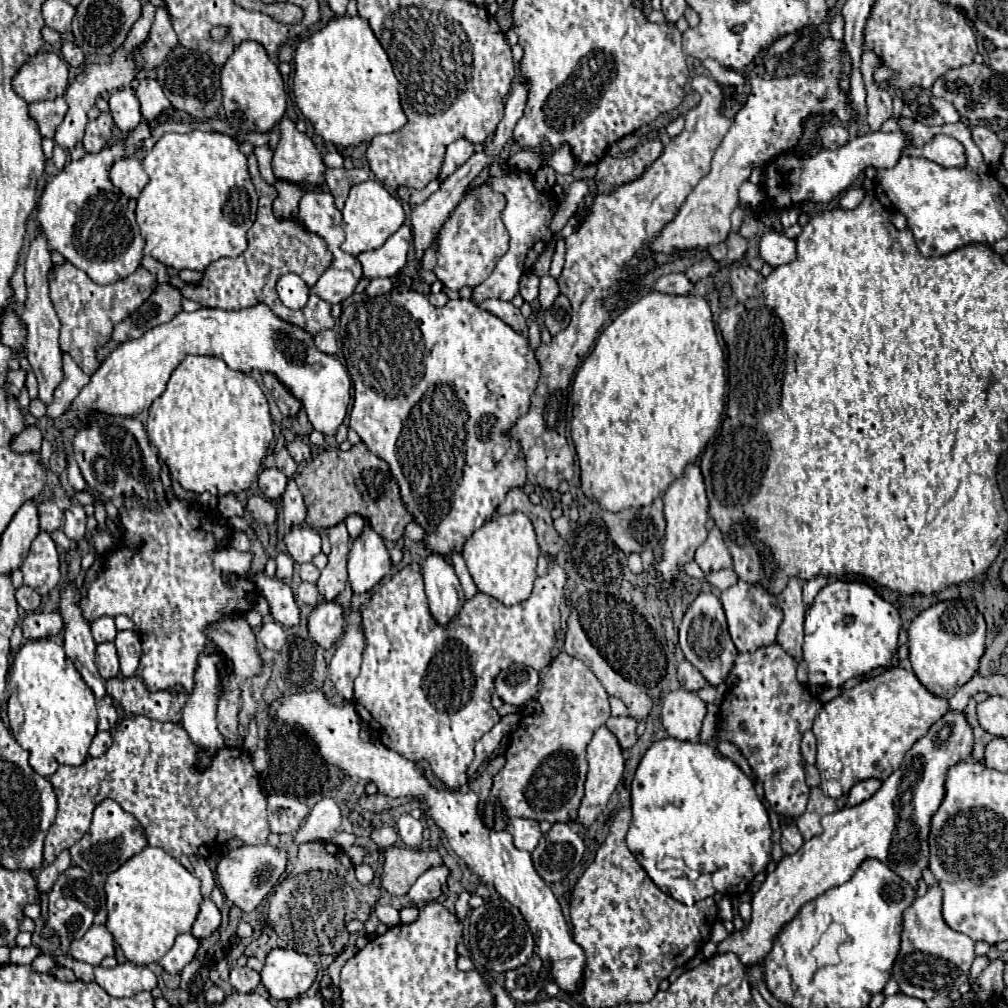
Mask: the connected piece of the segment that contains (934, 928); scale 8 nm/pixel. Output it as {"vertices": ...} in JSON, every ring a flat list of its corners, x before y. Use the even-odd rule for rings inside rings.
{"vertices":[[929,886,925,896,915,898,903,912,901,950,893,966,893,978,897,980,899,990,925,1002,933,996,947,996,951,990,959,990,961,984,969,982,969,968,975,960,975,942,943,922,941,896,943,890,939,886]]}

